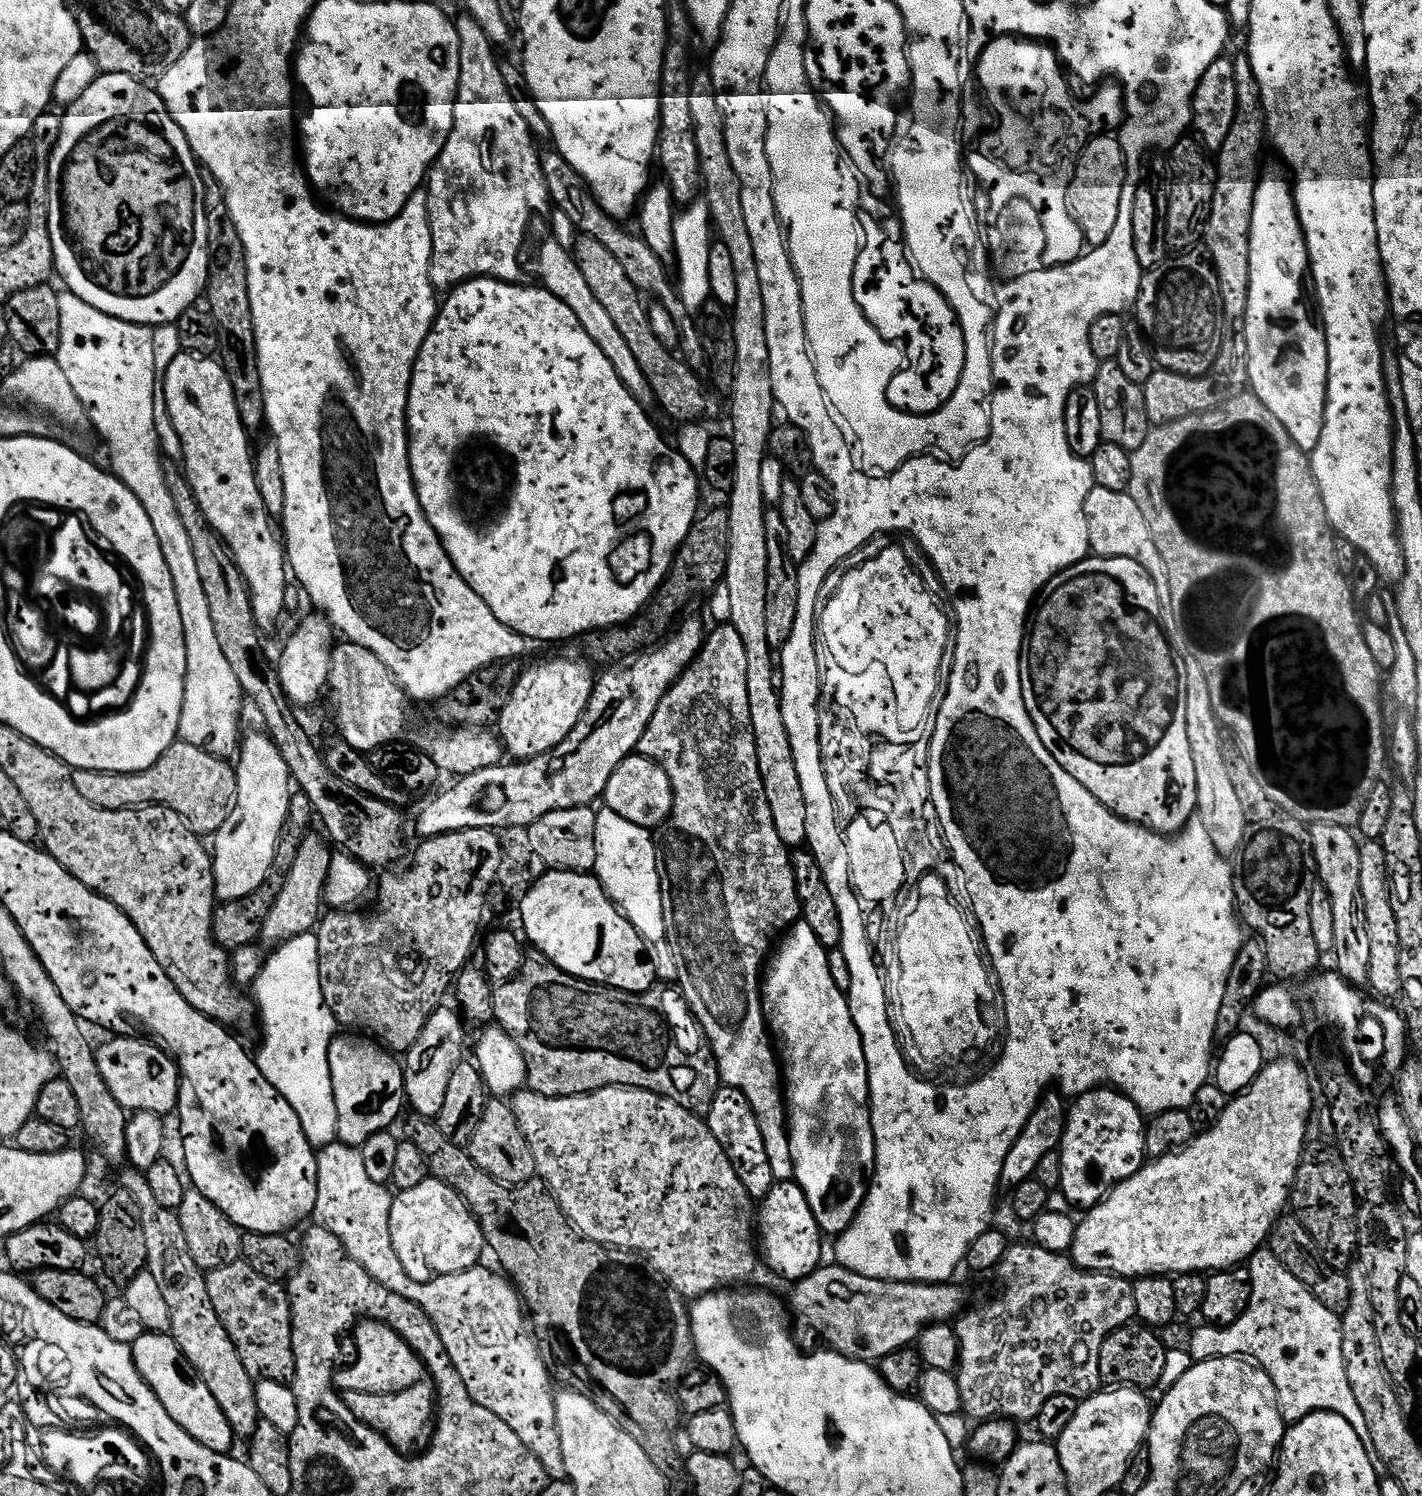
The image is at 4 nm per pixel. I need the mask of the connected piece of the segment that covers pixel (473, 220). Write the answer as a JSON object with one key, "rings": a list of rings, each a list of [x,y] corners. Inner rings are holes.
{"rings":[[[457,15],[454,23],[458,34],[460,63],[454,126],[426,181],[432,235],[430,278],[438,290],[451,290],[457,284],[481,278],[515,284],[521,279],[520,247],[524,244],[528,223],[535,212],[544,212],[550,208],[548,190],[540,165],[541,153],[536,150],[537,141],[527,128],[526,122],[522,120],[520,105],[514,99],[514,92],[508,89],[508,84],[504,81],[504,72],[496,61],[497,49],[492,39],[482,30],[482,26],[478,26],[473,16]]]}

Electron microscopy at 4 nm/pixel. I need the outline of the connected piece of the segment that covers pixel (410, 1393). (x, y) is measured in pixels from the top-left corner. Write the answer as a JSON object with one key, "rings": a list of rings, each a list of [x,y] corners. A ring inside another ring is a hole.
{"rings":[[[431,1383],[415,1384],[410,1386],[410,1390],[402,1390],[398,1394],[346,1392],[343,1393],[343,1398],[350,1414],[354,1414],[354,1418],[358,1418],[363,1424],[382,1434],[396,1451],[412,1454],[417,1450],[427,1449],[431,1444],[432,1433],[438,1419],[436,1389]]]}

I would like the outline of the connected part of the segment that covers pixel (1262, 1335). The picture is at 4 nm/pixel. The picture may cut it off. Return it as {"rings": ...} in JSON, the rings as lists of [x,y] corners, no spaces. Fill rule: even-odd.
{"rings":[[[1265,1246],[1255,1252],[1246,1267],[1252,1275],[1252,1293],[1250,1306],[1246,1306],[1242,1318],[1228,1328],[1197,1327],[1190,1338],[1187,1355],[1193,1356],[1191,1359],[1196,1362],[1227,1356],[1255,1362],[1274,1382],[1285,1425],[1297,1424],[1315,1412],[1333,1412],[1346,1418],[1357,1432],[1367,1433],[1366,1418],[1362,1418],[1354,1390],[1350,1390],[1350,1378],[1346,1378],[1340,1316],[1326,1310],[1326,1306],[1274,1258],[1271,1248]]]}

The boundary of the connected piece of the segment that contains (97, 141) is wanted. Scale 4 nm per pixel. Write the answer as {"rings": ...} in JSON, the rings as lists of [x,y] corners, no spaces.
{"rings":[[[105,72],[97,76],[94,86],[78,98],[78,102],[67,105],[63,113],[62,134],[58,138],[58,146],[54,146],[54,154],[48,167],[48,213],[50,214],[50,242],[54,246],[54,262],[56,272],[65,280],[67,291],[72,292],[82,302],[94,306],[94,310],[102,310],[119,320],[131,324],[159,326],[175,324],[183,312],[197,303],[196,300],[205,295],[208,286],[208,243],[206,242],[206,210],[204,209],[204,176],[201,165],[192,152],[186,134],[174,122],[168,113],[163,98],[155,87],[143,80],[135,80],[126,74]]]}

